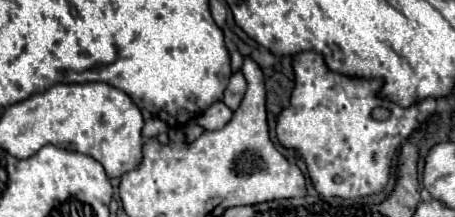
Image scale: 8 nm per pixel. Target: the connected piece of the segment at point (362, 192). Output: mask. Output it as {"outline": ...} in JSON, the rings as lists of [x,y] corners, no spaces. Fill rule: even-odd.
{"outline":[[[299,52],[293,56],[293,70],[295,70],[295,90],[291,94],[289,108],[281,112],[277,120],[277,138],[285,148],[297,148],[309,170],[309,178],[315,186],[315,190],[323,196],[341,196],[341,198],[357,198],[357,196],[367,196],[373,192],[383,190],[383,186],[389,180],[389,170],[391,170],[391,160],[395,148],[405,140],[429,114],[435,112],[437,100],[427,98],[421,100],[419,104],[411,108],[401,108],[393,102],[381,100],[377,96],[379,88],[383,86],[381,80],[359,80],[359,78],[347,78],[331,72],[321,54],[317,52]],[[377,106],[385,106],[391,116],[383,122],[373,120],[371,112]]]}

